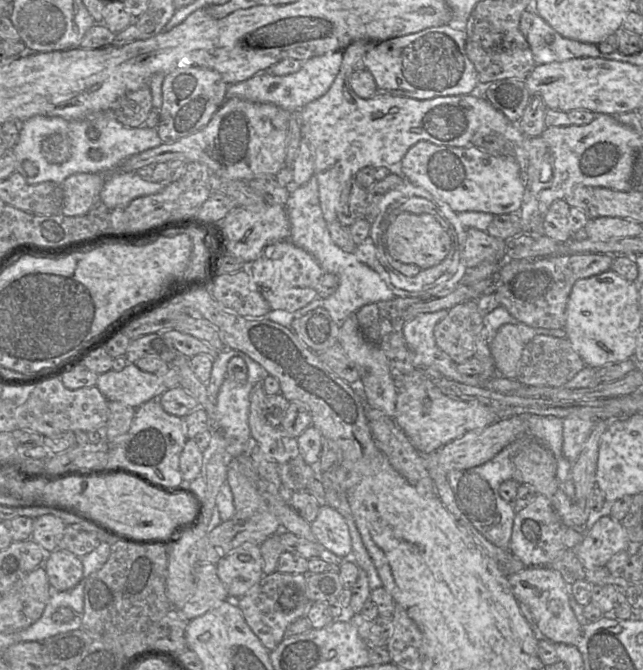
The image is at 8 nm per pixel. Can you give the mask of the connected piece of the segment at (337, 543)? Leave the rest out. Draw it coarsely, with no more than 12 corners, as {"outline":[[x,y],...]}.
{"outline":[[321,507],[311,531],[344,558],[351,553],[349,528],[337,510]]}

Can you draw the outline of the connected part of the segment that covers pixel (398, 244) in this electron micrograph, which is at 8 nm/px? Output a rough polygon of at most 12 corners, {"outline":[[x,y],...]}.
{"outline":[[430,214],[390,222],[384,247],[421,270],[449,254],[448,232]]}

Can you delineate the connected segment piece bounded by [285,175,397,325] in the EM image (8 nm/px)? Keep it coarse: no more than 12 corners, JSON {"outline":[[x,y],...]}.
{"outline":[[314,175],[291,182],[289,240],[339,286],[291,313],[322,307],[340,325],[364,305],[397,298],[375,270],[332,241]]}

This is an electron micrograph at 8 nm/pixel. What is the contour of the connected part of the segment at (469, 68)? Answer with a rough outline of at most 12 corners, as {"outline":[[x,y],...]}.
{"outline":[[449,25],[377,43],[379,92],[474,94],[467,34]]}

